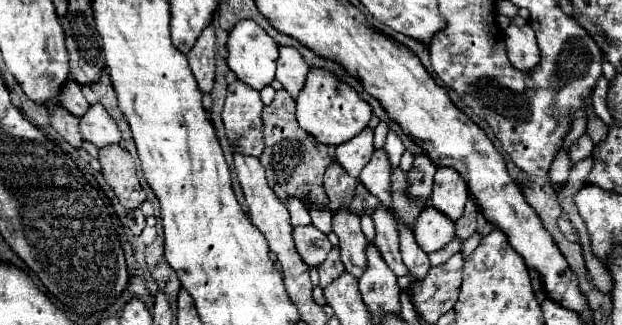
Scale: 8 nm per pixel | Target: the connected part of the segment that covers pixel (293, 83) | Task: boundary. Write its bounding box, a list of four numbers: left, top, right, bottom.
[275,45,309,97]

